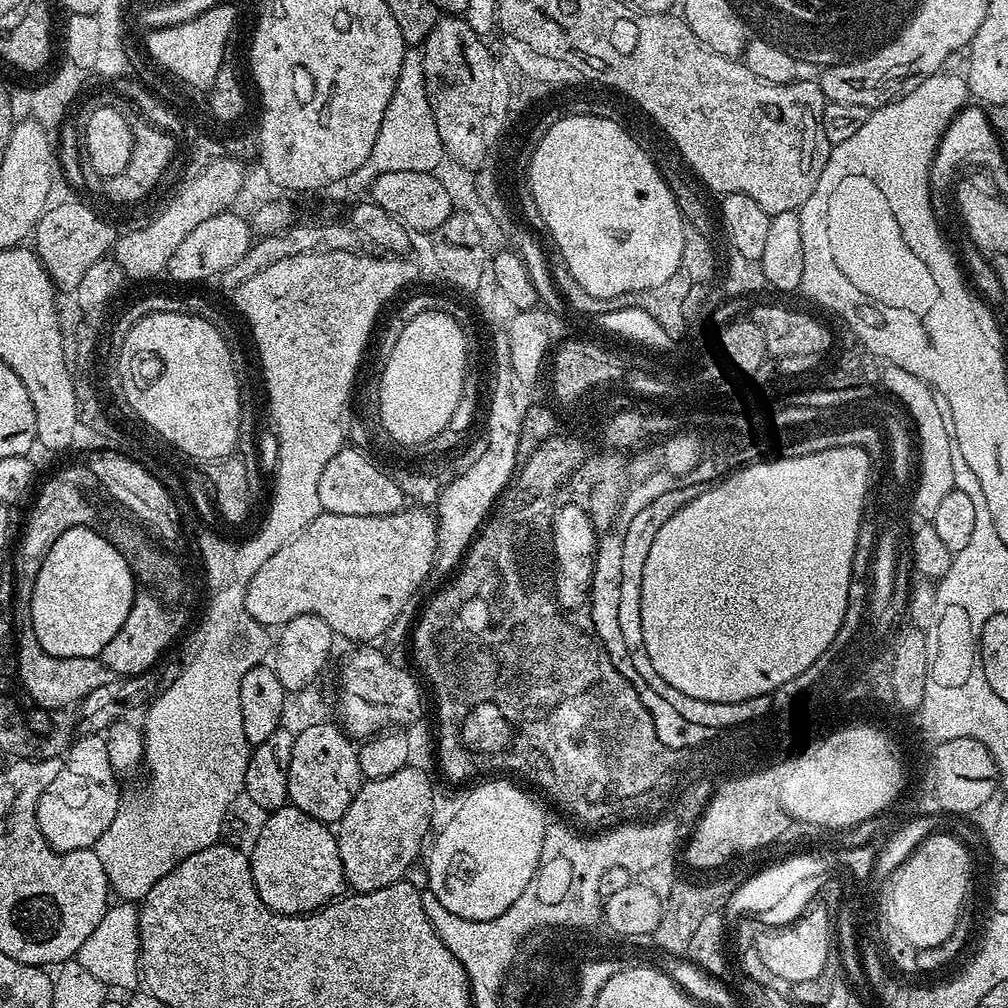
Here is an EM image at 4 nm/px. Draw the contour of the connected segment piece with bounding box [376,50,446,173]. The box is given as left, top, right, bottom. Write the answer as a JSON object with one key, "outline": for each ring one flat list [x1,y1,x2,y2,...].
{"outline":[[405,51,402,70,396,79,396,89,390,98,390,106,386,106,386,114,382,118,382,126,376,139,377,149,383,148,416,148,414,167,418,172,435,173,446,153,442,146,442,138,438,138,438,126,434,126,434,114,428,105,424,89,424,58,419,51]]}

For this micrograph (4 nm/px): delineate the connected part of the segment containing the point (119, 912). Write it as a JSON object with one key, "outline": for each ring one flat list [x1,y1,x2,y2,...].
{"outline":[[116,902,94,926,94,934,82,942,78,953,78,962,94,978,98,978,109,989,128,988,132,990,141,983,140,974,140,913,132,902]]}

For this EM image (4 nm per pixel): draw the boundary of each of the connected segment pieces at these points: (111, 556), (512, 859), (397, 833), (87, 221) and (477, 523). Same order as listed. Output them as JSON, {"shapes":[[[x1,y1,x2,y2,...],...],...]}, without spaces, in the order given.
{"shapes":[[[92,526,78,527,66,530,64,534,58,537,54,544,49,546,49,550,45,554,45,560,42,562,41,569,38,572,37,581,34,582,33,600,30,602,30,618,33,620,34,635,38,638,38,643,46,654,56,655,58,658,74,658,75,656,99,657,103,647,118,634,119,627,126,621,127,614,130,613,131,604,138,593,138,586,132,581,132,570,134,572,134,568,130,563,129,557,121,552,109,537,107,540,102,533,95,532,94,529,95,527]],[[492,780,467,791,461,809,449,815,445,828,435,835,432,846,429,845,426,865,431,897,441,902,450,913,468,921,490,921,500,917,517,901,529,882,535,879,547,829,543,808,514,784]],[[406,767,386,778,361,783,354,802,350,802,350,810,346,810,334,828,344,883,353,893,373,892,399,884,407,867,417,863,419,856,416,855,429,839,434,815,430,776,422,769]],[[61,202,45,207,34,229,34,251,48,269,57,289,63,290,68,283,71,285,77,282,91,261,106,256,114,244,112,226,108,220,103,223,96,220,95,211,91,207,65,207]],[[492,452,492,456,480,458,472,468,468,478,459,478,457,484,448,480,441,487,440,496,434,505,436,517,436,562,427,583,439,585,461,563,470,545,481,531,482,525,489,519,490,509,500,500,502,493,508,488,513,476,508,472,508,464,500,468,500,452]]]}

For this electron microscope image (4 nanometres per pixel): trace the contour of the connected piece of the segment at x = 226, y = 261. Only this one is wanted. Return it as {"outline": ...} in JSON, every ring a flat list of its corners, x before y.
{"outline":[[232,210,219,212,214,218,206,218,195,230,190,230,186,238,179,243,178,248,170,258,166,269,166,276,177,280,180,284,196,284,199,280,219,277,226,266,232,266,246,254,246,250,254,242,254,232,249,221,235,216]]}

